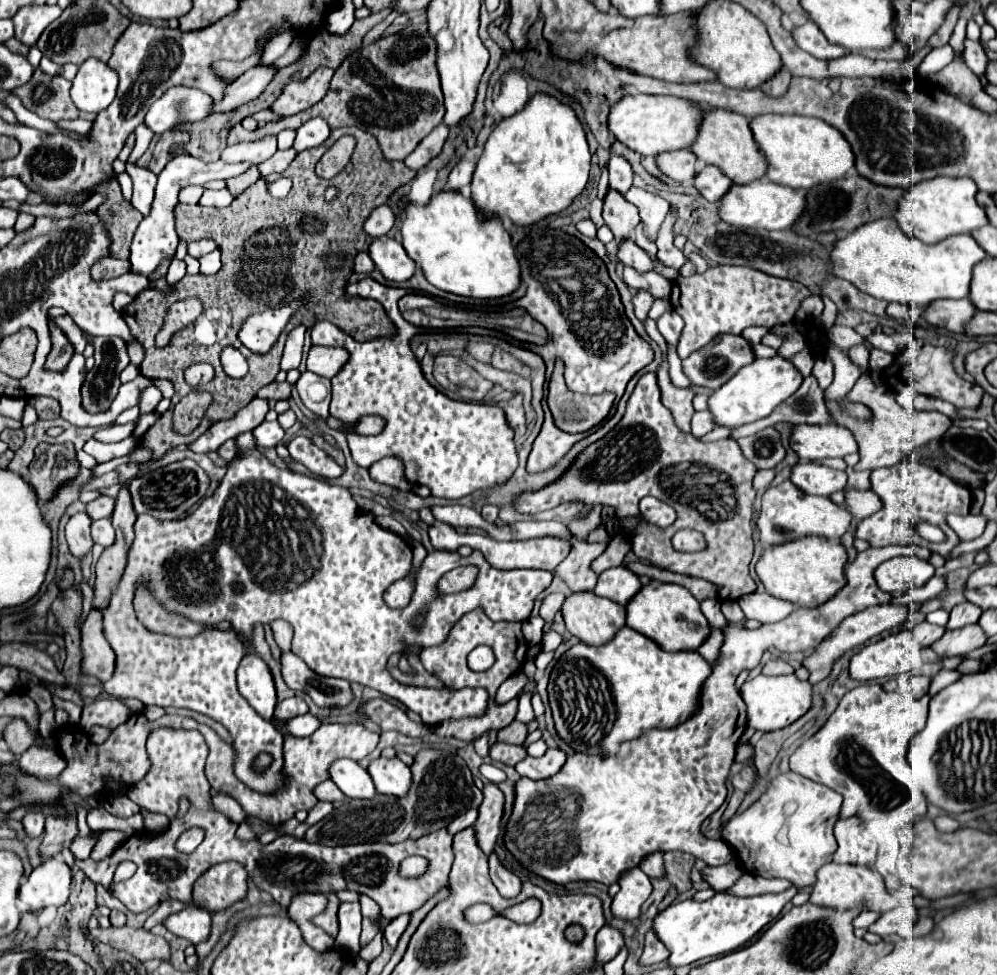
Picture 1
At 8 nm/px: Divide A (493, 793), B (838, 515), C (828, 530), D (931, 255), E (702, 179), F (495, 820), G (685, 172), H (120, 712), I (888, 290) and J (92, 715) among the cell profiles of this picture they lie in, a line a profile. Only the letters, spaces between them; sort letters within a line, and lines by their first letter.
A F
B C
D I
E
G
H J

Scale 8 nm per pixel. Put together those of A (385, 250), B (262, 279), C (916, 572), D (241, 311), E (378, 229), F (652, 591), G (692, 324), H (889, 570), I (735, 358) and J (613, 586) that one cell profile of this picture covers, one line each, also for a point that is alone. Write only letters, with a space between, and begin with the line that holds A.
A
B D
C H
E
F
G
I
J

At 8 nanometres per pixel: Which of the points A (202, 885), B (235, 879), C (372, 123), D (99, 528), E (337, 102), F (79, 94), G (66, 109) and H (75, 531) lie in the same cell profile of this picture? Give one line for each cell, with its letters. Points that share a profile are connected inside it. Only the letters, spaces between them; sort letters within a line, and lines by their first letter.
A B
C E
D
F
G
H

